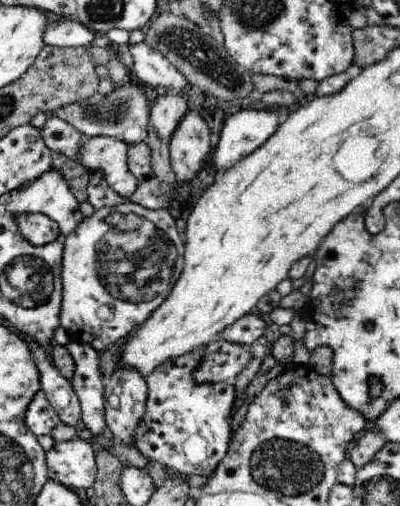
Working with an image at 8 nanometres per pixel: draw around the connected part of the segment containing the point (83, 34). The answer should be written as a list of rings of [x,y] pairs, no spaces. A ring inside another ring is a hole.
[[[51,17],[43,34],[44,45],[55,47],[81,47],[95,40],[94,31],[75,21],[61,21]]]

